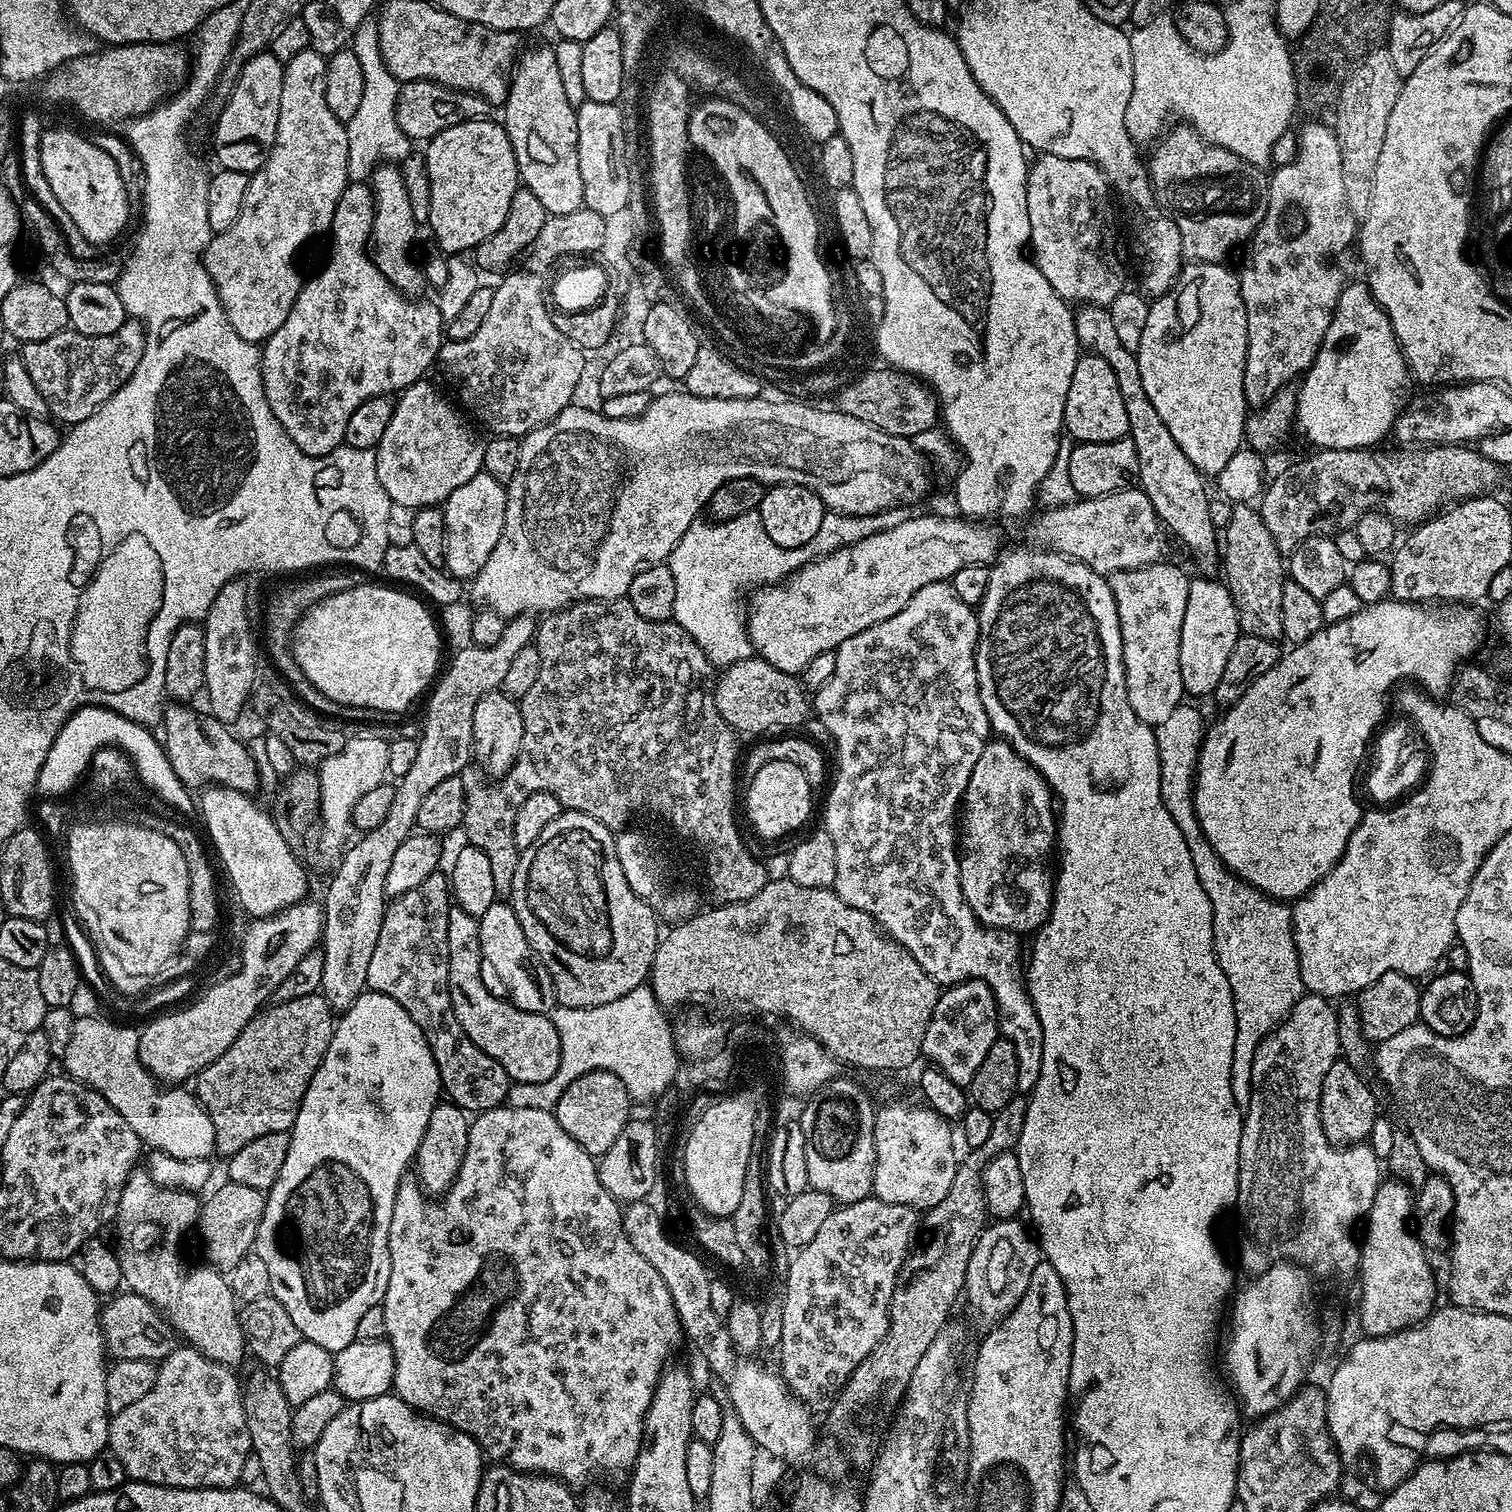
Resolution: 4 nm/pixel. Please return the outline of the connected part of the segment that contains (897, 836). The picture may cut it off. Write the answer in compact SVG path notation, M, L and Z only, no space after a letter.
M939 580L930 586L922 586L922 590L918 590L918 594L914 594L914 598L910 598L910 602L906 602L906 606L902 610L898 610L898 614L894 614L894 618L886 618L886 622L878 622L874 626L870 626L870 630L862 630L862 634L854 634L854 638L846 638L846 642L842 642L836 647L836 661L834 662L834 674L830 674L830 682L826 682L826 686L822 686L814 693L814 716L815 719L822 722L822 726L826 726L831 743L836 743L836 777L831 777L830 787L827 789L828 801L824 804L824 824L823 831L830 834L831 840L834 842L834 858L838 858L838 870L836 871L836 882L834 891L840 895L842 902L846 902L850 906L862 909L866 914L870 914L872 919L880 925L883 931L887 932L892 939L896 940L915 958L918 966L922 966L922 970L926 970L926 974L930 974L930 978L934 978L937 984L941 986L951 986L961 984L964 980L981 980L986 982L986 986L990 986L990 990L996 999L996 1014L1000 1018L1000 1036L1006 1040L1012 1040L1018 1054L1018 1082L1017 1089L1021 1093L1031 1093L1032 1087L1038 1082L1040 1071L1042 1070L1042 1028L1038 1022L1038 1016L1034 1014L1034 1006L1028 997L1026 987L1026 968L1022 963L1022 952L1020 956L1020 940L1021 937L1015 932L1007 932L1001 928L988 928L980 923L980 919L976 917L974 912L970 910L970 906L966 902L966 898L962 894L962 884L960 882L960 857L958 855L958 828L956 819L958 816L958 807L960 806L964 791L966 790L966 782L970 782L970 773L974 770L974 765L978 763L978 754L982 754L982 750L987 746L990 739L990 729L988 719L986 718L986 710L982 706L982 698L978 690L978 674L976 673L976 643L978 642L978 634L980 633L980 617L977 609L971 604L962 602L962 598L958 598L958 594L954 594L951 583Z

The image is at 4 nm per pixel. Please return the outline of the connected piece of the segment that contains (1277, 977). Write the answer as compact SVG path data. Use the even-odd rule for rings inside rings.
M1182 702L1174 714L1166 718L1166 722L1155 725L1154 731L1160 763L1162 802L1166 810L1170 810L1170 818L1174 818L1178 830L1182 830L1182 838L1186 838L1186 846L1190 846L1194 870L1198 870L1198 882L1202 882L1202 890L1206 890L1206 898L1210 898L1210 910L1214 910L1212 950L1234 994L1236 1033L1234 1062L1230 1066L1230 1086L1234 1090L1234 1102L1243 1110L1250 1106L1252 1067L1258 1046L1306 995L1292 933L1292 910L1287 903L1277 903L1236 877L1222 862L1222 858L1214 854L1210 842L1206 842L1200 833L1200 823L1192 801L1196 763L1206 731L1206 723L1200 717L1199 710L1191 708L1188 702Z

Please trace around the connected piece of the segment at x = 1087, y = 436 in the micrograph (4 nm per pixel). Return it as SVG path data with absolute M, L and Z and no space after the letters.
M1084 354L1074 366L1074 378L1070 378L1070 390L1066 393L1064 432L1081 444L1114 442L1127 437L1128 419L1122 390L1118 390L1118 378L1114 378L1114 370L1110 370L1106 358Z

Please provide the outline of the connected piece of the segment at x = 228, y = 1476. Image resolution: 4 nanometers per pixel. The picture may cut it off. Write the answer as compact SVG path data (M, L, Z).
M178 1346L167 1358L159 1361L156 1370L156 1381L150 1388L150 1394L138 1398L134 1406L126 1406L126 1410L115 1413L108 1422L108 1448L118 1454L122 1466L126 1466L129 1481L137 1484L157 1484L167 1488L230 1488L240 1484L242 1466L246 1463L248 1455L252 1454L252 1439L250 1430L246 1426L246 1410L244 1409L244 1394L241 1381L227 1364L219 1364L206 1358L200 1351L191 1346Z

